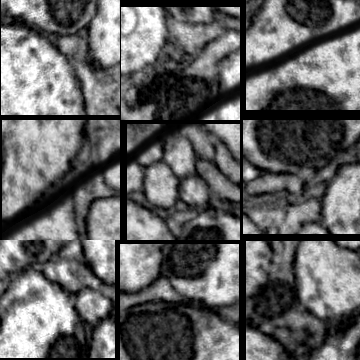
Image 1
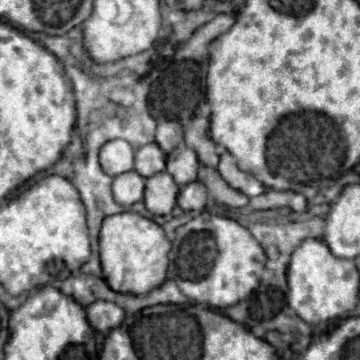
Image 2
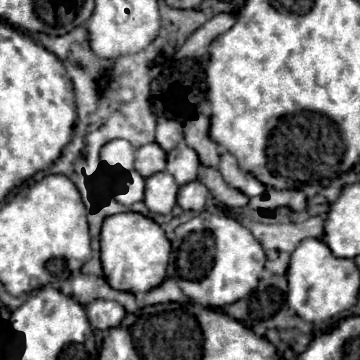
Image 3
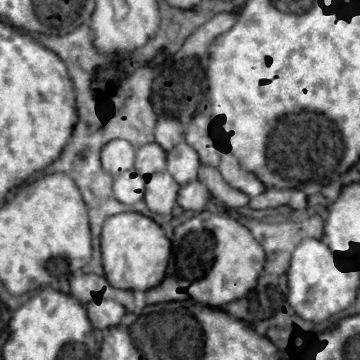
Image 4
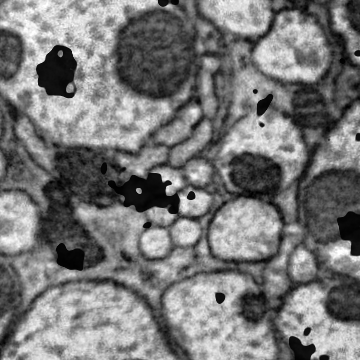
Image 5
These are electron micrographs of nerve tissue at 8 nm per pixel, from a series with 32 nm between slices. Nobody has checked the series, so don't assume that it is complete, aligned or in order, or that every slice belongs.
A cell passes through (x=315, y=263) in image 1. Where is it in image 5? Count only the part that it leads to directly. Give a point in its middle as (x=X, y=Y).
(x=296, y=50)

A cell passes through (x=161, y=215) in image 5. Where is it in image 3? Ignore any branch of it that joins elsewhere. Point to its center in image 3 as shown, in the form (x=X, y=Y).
(x=150, y=158)

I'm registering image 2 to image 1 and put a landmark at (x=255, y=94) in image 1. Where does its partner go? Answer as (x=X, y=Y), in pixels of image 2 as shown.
(x=262, y=121)

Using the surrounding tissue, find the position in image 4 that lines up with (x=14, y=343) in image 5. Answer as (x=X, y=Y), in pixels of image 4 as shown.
(x=10, y=36)

